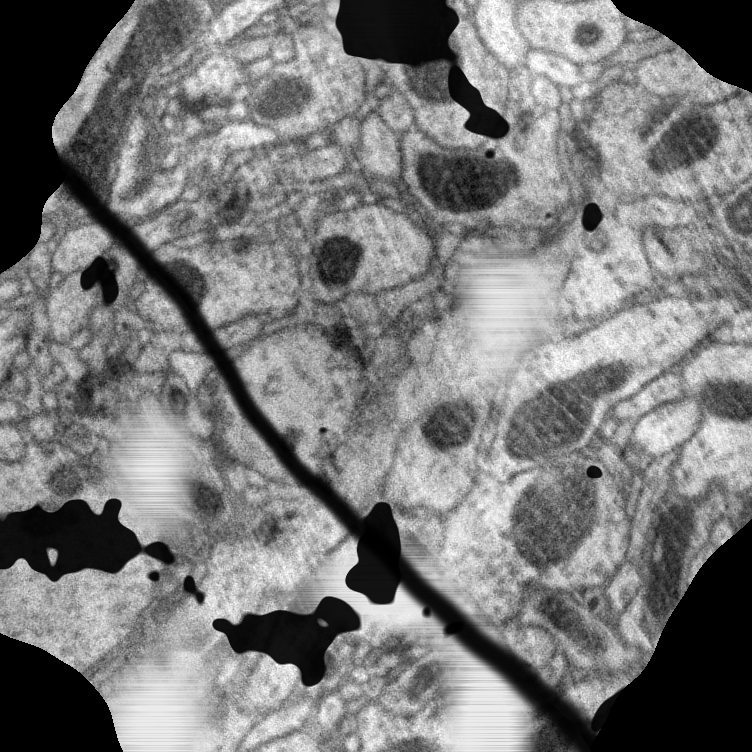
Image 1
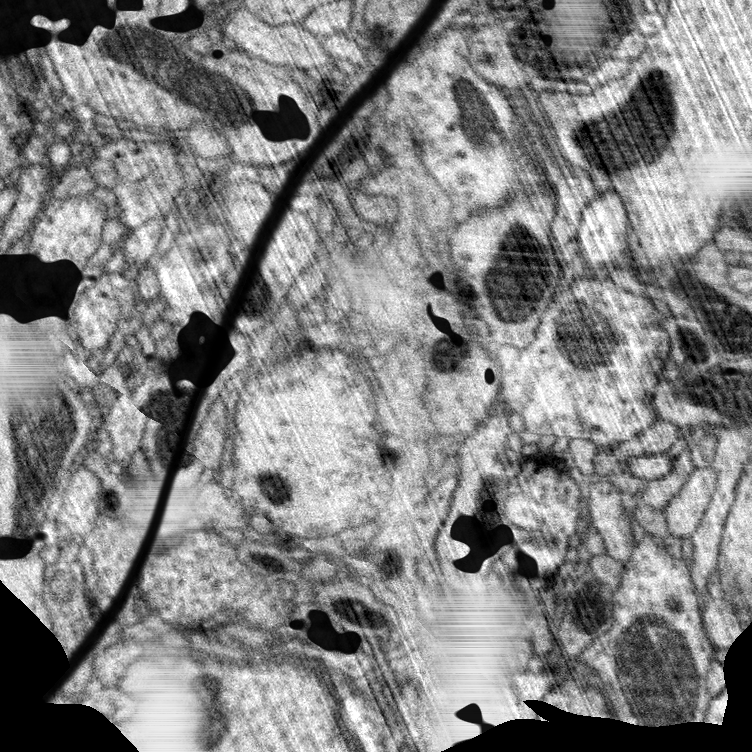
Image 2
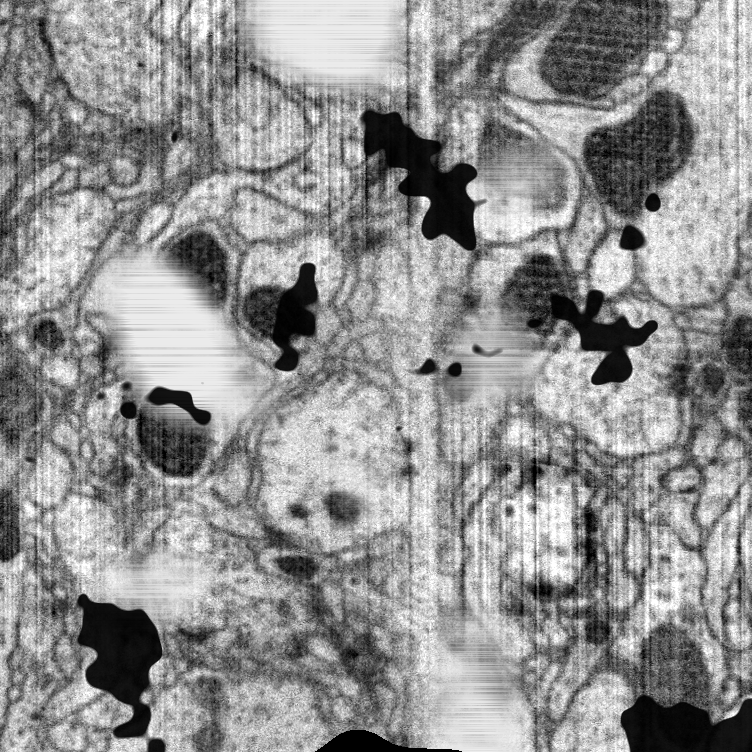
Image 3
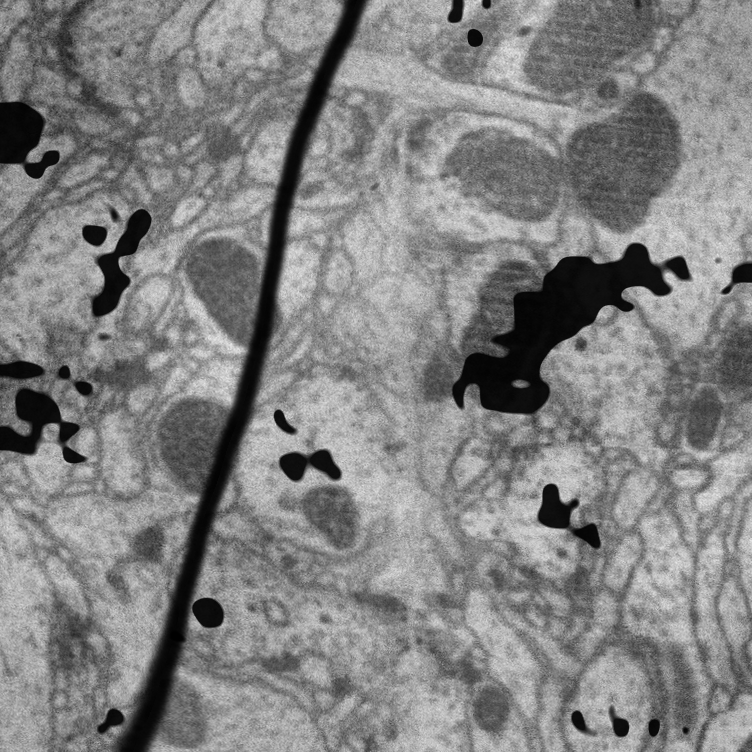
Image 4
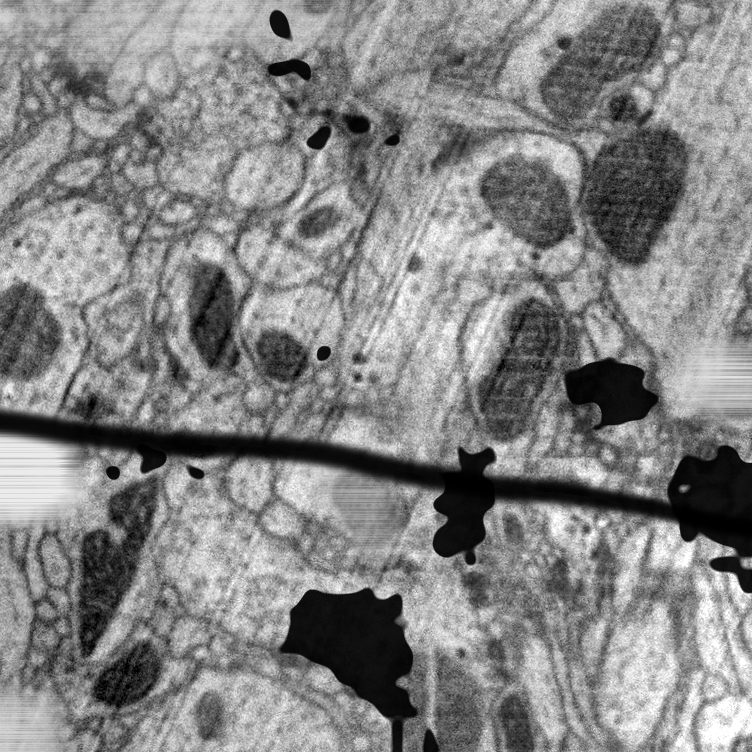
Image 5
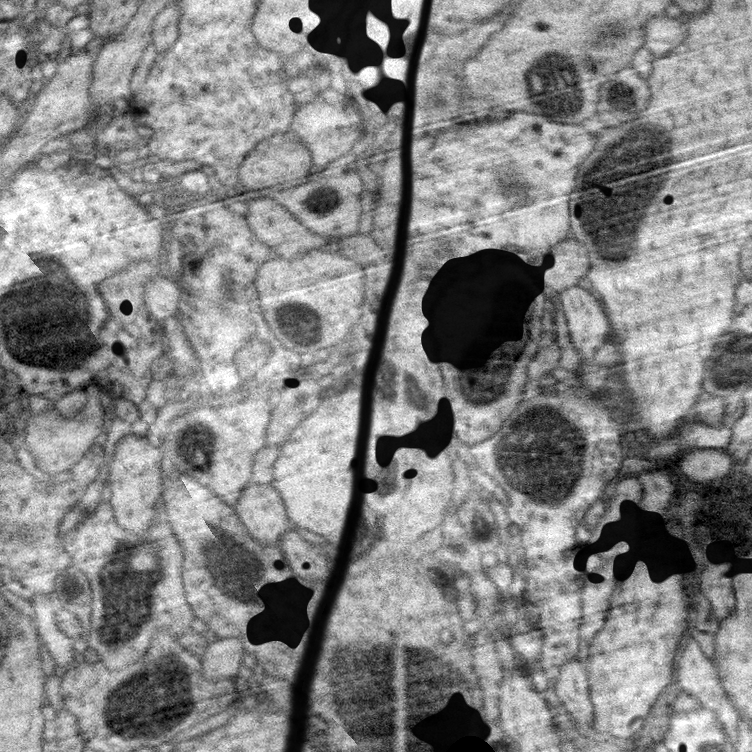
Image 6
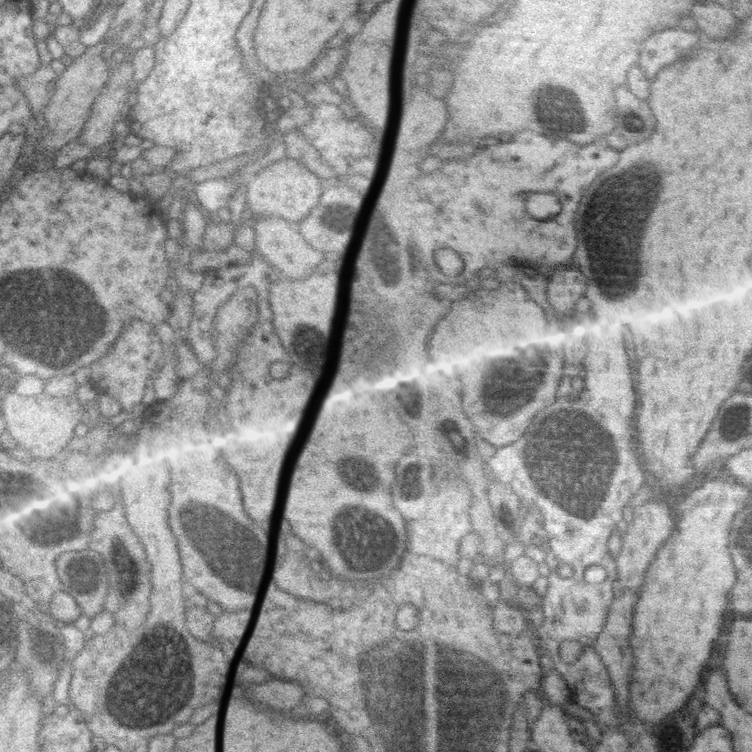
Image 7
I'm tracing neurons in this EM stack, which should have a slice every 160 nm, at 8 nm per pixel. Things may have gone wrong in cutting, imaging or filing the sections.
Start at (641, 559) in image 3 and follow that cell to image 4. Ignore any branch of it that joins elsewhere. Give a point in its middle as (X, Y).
(623, 560)

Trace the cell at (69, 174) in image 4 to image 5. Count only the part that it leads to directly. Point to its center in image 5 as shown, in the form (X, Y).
(79, 173)

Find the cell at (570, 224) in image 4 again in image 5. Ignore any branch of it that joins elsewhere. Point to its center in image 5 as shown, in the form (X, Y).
(590, 281)

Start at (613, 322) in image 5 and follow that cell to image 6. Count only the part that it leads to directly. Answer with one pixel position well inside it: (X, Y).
(589, 326)

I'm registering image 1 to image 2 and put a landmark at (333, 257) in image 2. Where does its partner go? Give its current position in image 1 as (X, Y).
(420, 298)

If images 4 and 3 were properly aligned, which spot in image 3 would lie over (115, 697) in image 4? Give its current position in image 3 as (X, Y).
(76, 684)

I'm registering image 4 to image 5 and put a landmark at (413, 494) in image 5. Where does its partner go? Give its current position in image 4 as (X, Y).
(394, 521)

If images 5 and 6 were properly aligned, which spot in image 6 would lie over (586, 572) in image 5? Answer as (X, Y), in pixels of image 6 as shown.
(561, 584)

